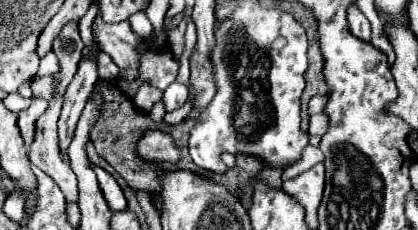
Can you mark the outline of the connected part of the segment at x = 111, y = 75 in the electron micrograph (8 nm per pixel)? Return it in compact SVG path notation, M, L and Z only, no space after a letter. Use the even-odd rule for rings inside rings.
M99 53L97 61L99 61L99 77L103 81L115 81L119 77L119 69L117 65L111 63L111 57L107 53Z

